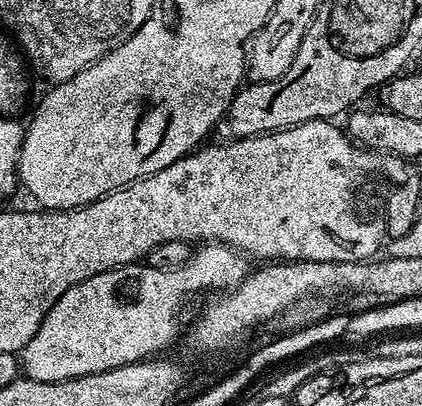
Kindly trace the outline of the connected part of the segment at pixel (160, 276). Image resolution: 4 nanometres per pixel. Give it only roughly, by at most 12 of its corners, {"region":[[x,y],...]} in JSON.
{"region":[[199,246],[129,263],[72,285],[20,352],[59,383],[157,356],[201,291],[248,274]]}

